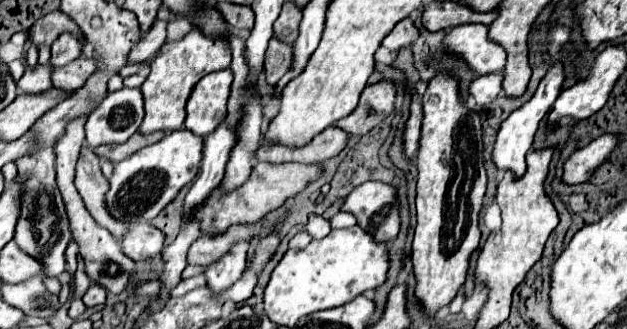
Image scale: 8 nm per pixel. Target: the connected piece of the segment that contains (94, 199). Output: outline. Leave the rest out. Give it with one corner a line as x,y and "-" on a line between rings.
86,147
82,149
78,165
76,165
76,191
82,197
94,221
106,227
116,239
120,239
122,233
128,229
128,223
122,223
108,213
104,205
104,195
108,191
108,179
100,171
98,157

